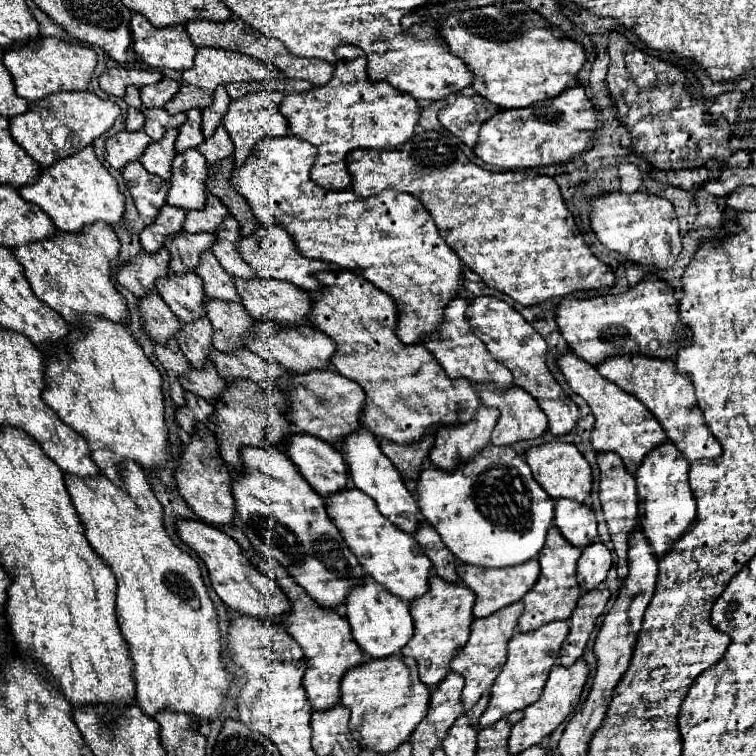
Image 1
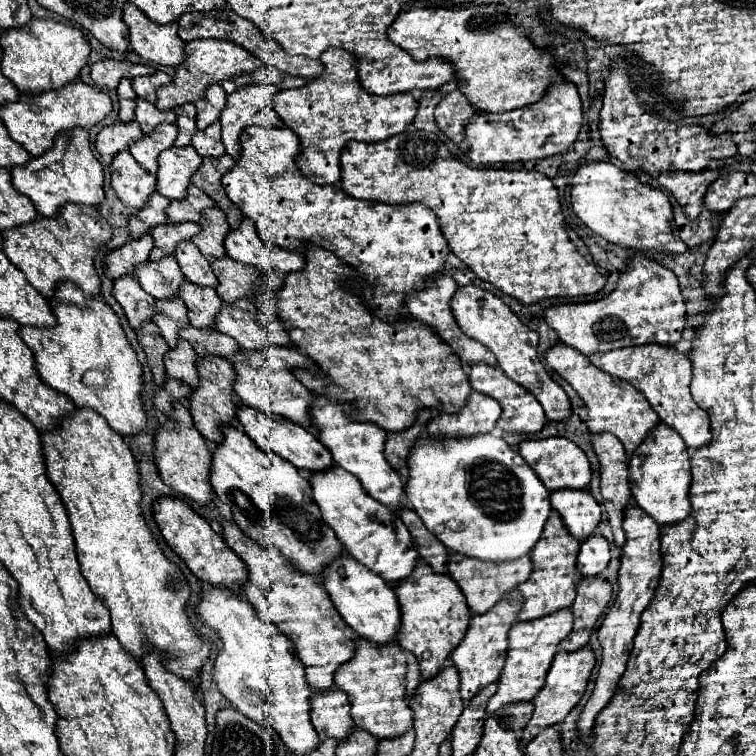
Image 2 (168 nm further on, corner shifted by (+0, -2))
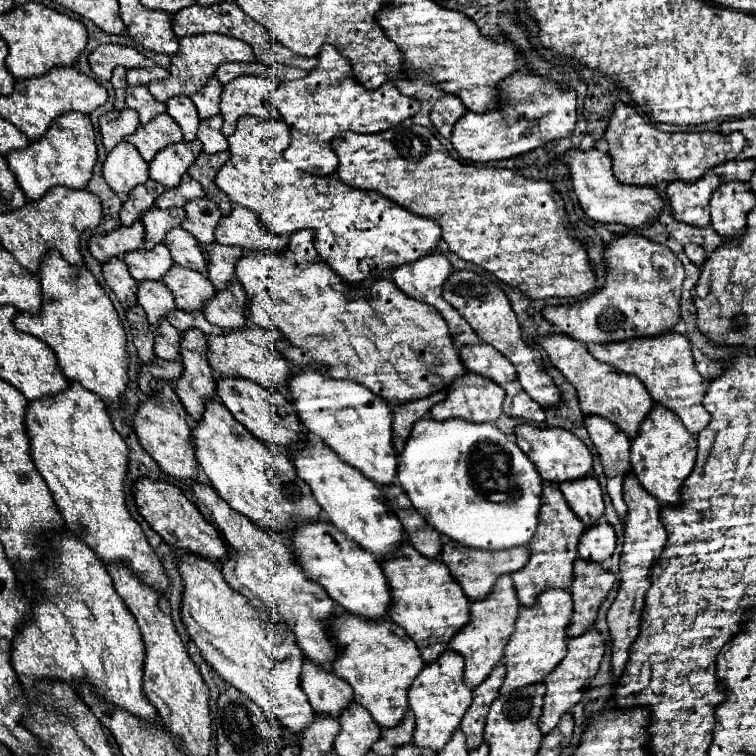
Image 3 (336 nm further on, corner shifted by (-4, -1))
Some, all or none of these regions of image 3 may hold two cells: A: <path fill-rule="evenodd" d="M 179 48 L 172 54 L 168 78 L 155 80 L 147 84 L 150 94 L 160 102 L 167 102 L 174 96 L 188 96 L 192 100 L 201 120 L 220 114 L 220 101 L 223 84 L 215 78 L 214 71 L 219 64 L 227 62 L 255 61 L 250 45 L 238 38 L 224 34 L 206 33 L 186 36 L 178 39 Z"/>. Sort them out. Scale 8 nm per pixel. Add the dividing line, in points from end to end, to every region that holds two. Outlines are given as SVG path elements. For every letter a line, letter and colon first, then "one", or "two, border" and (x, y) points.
A: two, border (214, 76), (212, 75), (198, 91), (188, 96)

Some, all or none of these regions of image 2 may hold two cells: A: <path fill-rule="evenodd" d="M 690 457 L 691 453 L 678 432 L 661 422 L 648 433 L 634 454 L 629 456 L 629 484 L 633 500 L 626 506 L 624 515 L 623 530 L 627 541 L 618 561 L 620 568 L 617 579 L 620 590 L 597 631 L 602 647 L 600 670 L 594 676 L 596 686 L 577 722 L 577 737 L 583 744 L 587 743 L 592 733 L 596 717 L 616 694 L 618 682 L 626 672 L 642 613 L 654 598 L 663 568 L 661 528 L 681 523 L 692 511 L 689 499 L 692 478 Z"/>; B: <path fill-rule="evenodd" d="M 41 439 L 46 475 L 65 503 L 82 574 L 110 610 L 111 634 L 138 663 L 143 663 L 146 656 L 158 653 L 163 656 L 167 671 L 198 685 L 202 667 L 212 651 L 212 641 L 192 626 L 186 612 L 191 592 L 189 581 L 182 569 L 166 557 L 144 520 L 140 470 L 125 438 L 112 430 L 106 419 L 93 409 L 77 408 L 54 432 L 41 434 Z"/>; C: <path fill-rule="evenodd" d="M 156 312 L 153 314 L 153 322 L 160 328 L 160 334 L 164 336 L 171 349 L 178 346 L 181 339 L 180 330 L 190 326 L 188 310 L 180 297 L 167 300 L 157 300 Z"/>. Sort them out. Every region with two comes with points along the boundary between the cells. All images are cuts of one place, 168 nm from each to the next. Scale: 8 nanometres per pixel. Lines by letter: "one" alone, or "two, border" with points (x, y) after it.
A: two, border (632, 503), (639, 506), (661, 527)
B: one
C: one

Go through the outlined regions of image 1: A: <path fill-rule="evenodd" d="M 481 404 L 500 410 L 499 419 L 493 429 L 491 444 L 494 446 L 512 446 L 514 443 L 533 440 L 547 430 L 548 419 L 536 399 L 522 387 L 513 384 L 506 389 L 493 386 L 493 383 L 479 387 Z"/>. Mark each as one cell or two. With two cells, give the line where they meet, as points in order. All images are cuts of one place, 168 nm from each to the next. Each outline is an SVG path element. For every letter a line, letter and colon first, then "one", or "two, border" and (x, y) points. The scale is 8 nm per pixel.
A: one

